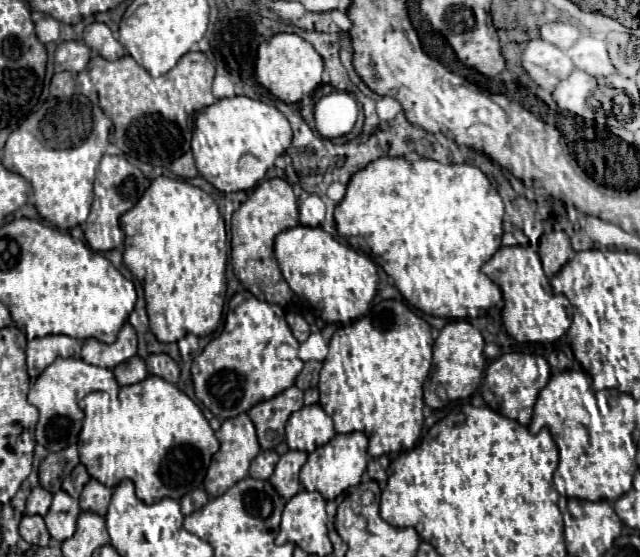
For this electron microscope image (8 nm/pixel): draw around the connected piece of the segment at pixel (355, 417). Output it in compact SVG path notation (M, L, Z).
M383 300L371 312L349 326L341 326L331 342L319 374L319 404L333 418L339 434L363 432L369 438L369 454L379 458L389 452L401 452L415 446L423 426L423 382L431 370L433 336L431 326L399 300Z

